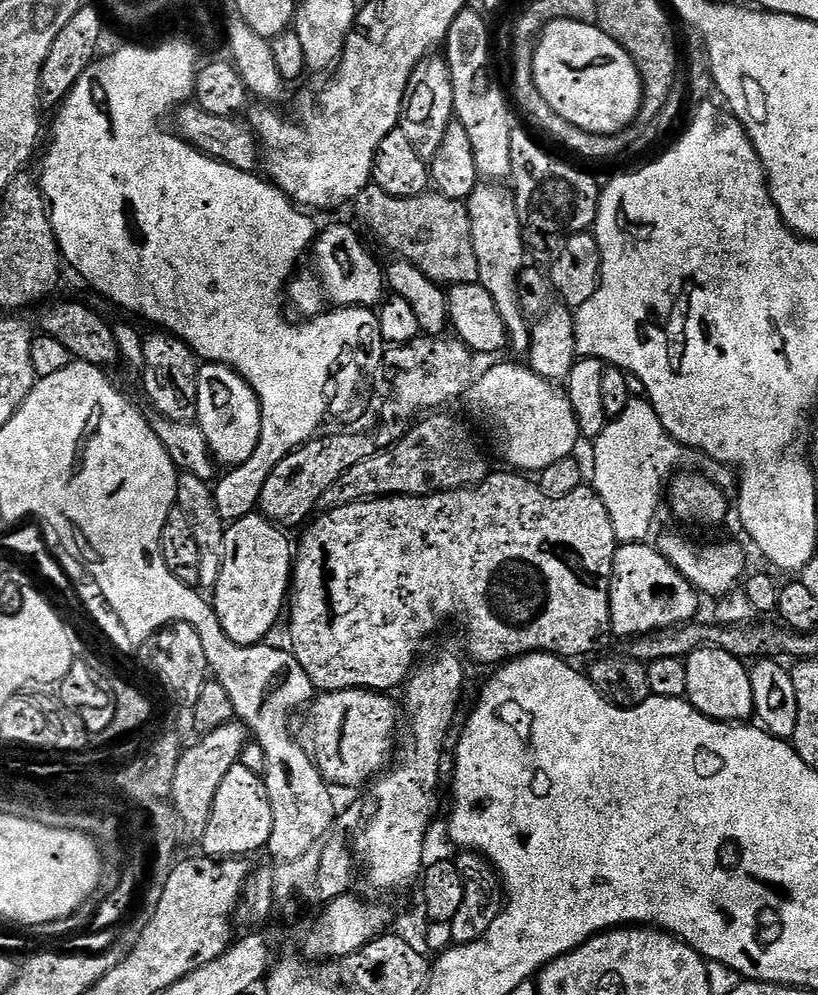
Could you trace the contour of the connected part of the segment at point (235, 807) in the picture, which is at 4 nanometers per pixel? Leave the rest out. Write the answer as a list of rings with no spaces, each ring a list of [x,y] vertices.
[[[240,763],[236,764],[222,778],[222,786],[218,786],[218,794],[214,794],[214,802],[210,810],[208,825],[203,828],[204,852],[203,855],[208,858],[248,858],[251,852],[267,849],[268,839],[274,826],[274,814],[270,810],[270,798],[264,785],[261,773],[254,770],[246,770],[246,766]]]

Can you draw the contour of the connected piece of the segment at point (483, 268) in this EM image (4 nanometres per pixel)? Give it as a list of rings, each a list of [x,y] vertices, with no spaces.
[[[478,186],[468,197],[468,213],[470,214],[470,230],[474,242],[474,254],[478,258],[480,285],[490,290],[490,298],[494,298],[494,306],[498,306],[498,314],[502,314],[502,322],[508,331],[508,348],[511,351],[527,353],[530,346],[530,320],[524,316],[519,304],[520,272],[526,267],[526,249],[520,237],[520,219],[511,195],[503,192],[500,186]]]

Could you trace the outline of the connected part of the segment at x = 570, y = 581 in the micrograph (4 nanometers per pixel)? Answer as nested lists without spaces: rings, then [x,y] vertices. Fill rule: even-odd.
[[[512,470],[503,471],[493,471],[482,483],[453,492],[436,492],[433,496],[382,496],[375,500],[338,504],[324,510],[328,512],[321,511],[303,529],[304,537],[301,538],[300,544],[298,540],[298,547],[294,552],[290,611],[286,616],[286,624],[288,620],[288,632],[292,635],[290,651],[302,664],[316,690],[337,692],[351,688],[367,688],[374,692],[387,693],[392,690],[388,688],[399,689],[415,669],[421,655],[420,647],[443,626],[444,619],[452,620],[455,616],[460,616],[461,622],[464,623],[469,654],[478,663],[492,664],[491,666],[515,660],[517,656],[527,656],[529,652],[551,652],[561,658],[584,656],[595,646],[596,639],[611,629],[610,582],[618,541],[614,526],[610,522],[610,514],[596,489],[582,486],[574,490],[574,494],[566,494],[566,498],[550,498],[542,494],[539,483],[532,481],[531,484],[527,475],[517,474]]]

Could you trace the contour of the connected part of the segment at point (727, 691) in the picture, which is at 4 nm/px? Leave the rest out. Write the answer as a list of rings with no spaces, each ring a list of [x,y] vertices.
[[[697,648],[686,658],[686,686],[688,703],[695,706],[703,716],[725,722],[748,722],[753,719],[752,673],[741,657],[721,648]]]

